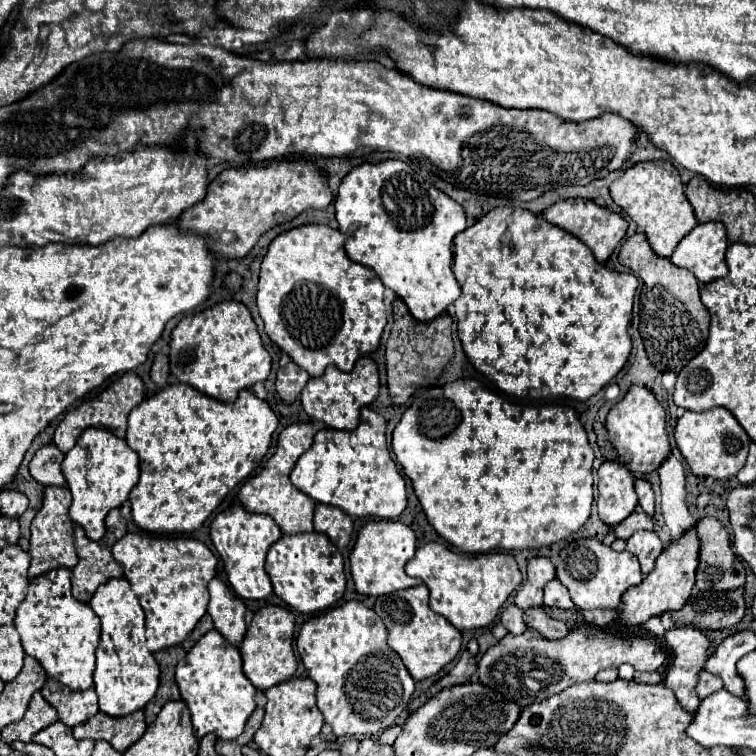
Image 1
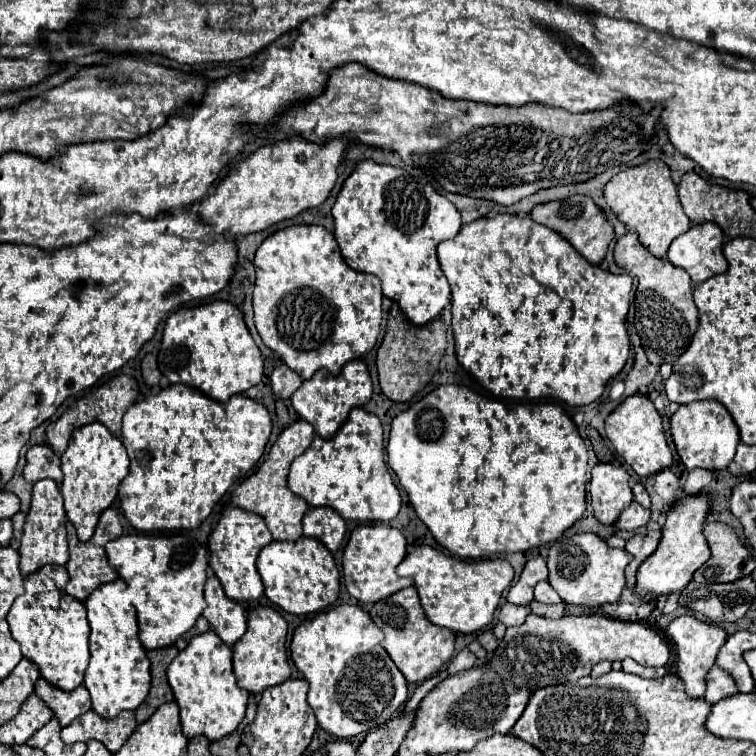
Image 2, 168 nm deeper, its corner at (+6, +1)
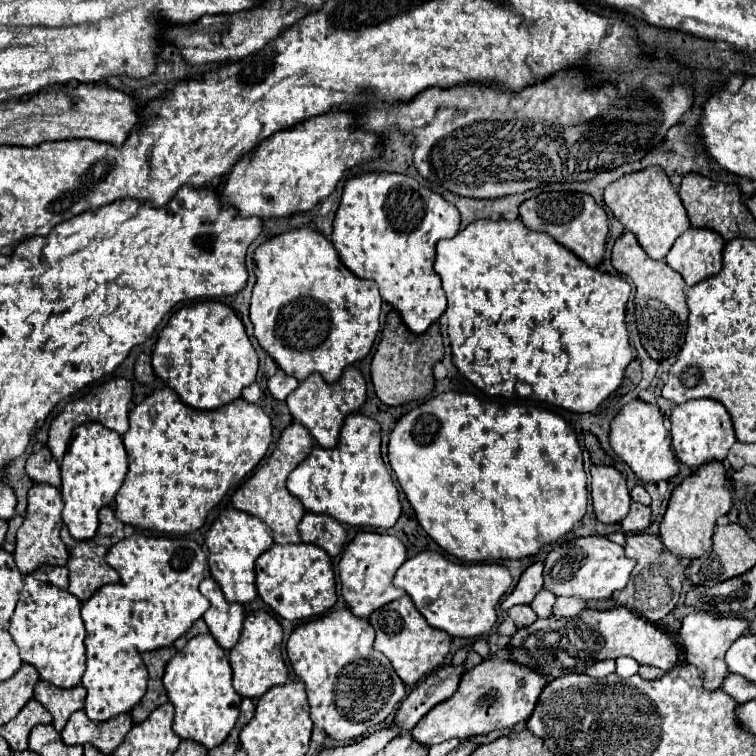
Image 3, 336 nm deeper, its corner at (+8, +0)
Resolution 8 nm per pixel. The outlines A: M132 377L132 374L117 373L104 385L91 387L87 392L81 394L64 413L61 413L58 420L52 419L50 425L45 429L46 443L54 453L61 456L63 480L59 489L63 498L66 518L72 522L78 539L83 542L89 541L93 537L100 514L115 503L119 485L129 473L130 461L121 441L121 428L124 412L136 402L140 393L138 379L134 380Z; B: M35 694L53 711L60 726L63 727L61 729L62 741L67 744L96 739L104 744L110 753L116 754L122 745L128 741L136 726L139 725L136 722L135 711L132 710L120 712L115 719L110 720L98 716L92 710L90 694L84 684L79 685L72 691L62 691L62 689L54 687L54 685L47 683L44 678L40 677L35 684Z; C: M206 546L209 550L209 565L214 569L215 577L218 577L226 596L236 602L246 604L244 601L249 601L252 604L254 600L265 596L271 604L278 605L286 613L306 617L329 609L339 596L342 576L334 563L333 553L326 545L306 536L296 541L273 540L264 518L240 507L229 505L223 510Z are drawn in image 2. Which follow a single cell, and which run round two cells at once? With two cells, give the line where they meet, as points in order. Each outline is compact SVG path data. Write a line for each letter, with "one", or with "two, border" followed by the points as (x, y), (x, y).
A: two, border (120, 438), (115, 436), (101, 422), (92, 421), (78, 426), (71, 433), (61, 455)
B: two, border (91, 710), (80, 714), (63, 728)
C: two, border (272, 539), (259, 551), (255, 561), (255, 567), (262, 581), (264, 595)

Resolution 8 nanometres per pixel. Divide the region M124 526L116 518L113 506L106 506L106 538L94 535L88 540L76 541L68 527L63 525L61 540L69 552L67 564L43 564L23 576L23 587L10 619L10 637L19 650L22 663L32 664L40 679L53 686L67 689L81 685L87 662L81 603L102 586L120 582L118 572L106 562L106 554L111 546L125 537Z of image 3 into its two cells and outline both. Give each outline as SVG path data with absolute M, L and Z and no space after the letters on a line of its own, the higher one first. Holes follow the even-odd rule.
M106 506L106 538L100 538L100 536L94 535L93 538L88 540L76 541L68 531L68 527L63 525L61 540L69 552L69 558L65 565L69 571L68 590L81 603L90 599L96 593L96 590L102 588L102 586L120 582L118 572L106 562L106 554L111 546L114 546L114 544L120 542L125 537L124 526L125 524L116 518L113 512L113 506Z
M43 564L23 576L23 587L9 625L22 663L32 664L40 679L65 689L81 685L87 662L81 602L69 592L68 585L69 571L65 565Z

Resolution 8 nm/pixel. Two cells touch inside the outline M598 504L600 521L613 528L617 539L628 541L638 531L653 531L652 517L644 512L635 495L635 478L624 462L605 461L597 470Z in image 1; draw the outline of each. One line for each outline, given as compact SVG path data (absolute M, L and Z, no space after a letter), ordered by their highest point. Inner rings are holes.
M620 460L603 462L597 473L597 510L600 521L613 528L639 505L635 495L635 478Z
M636 505L632 514L624 518L620 524L613 526L616 538L624 541L628 541L628 538L638 531L653 531L652 517L648 516L640 505Z

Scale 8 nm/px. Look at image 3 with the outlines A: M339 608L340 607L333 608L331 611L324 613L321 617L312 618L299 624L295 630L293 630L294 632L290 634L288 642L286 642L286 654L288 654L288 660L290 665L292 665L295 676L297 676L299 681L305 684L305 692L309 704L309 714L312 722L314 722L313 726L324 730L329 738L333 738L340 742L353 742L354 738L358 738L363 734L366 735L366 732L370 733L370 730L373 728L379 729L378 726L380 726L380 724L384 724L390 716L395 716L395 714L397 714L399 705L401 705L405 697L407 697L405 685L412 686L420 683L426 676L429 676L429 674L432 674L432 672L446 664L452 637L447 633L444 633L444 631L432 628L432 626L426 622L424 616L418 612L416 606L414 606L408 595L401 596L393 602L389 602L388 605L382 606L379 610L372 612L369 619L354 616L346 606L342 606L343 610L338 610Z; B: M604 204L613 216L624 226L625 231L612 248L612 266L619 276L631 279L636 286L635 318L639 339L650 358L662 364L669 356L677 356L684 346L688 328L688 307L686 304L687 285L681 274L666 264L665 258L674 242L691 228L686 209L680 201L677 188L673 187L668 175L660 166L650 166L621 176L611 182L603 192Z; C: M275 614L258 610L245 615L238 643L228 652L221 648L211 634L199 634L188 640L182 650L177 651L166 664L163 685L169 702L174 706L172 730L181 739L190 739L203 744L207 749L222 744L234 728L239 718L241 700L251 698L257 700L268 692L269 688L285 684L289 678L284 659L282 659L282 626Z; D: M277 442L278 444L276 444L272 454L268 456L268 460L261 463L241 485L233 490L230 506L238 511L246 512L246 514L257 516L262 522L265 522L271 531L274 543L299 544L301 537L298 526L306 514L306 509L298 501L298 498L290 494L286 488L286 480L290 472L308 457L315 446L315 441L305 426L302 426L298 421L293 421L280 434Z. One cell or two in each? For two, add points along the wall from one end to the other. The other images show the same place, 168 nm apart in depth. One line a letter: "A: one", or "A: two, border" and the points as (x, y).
A: two, border (369, 619), (369, 624), (374, 630), (372, 646), (389, 661), (404, 685)
B: two, border (625, 231), (628, 230), (633, 233), (639, 245), (650, 257), (664, 260)
C: two, border (228, 652), (226, 654), (231, 669), (231, 685), (241, 697)
D: one

